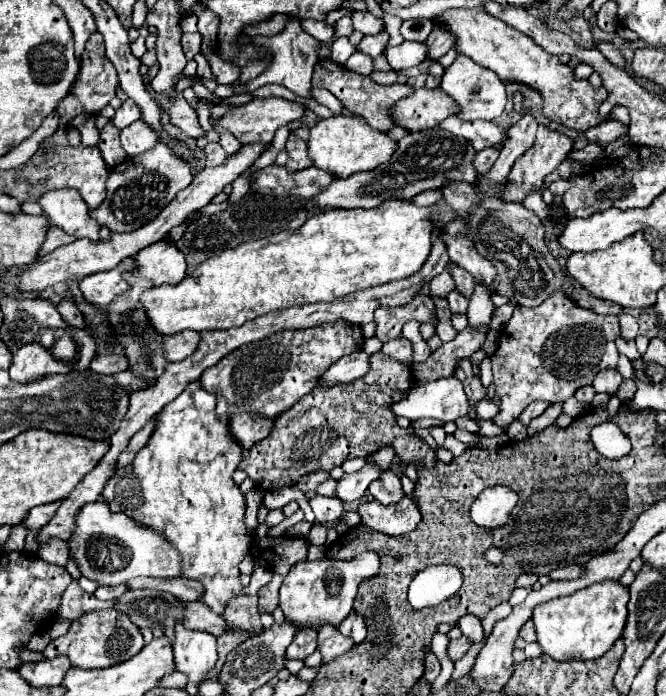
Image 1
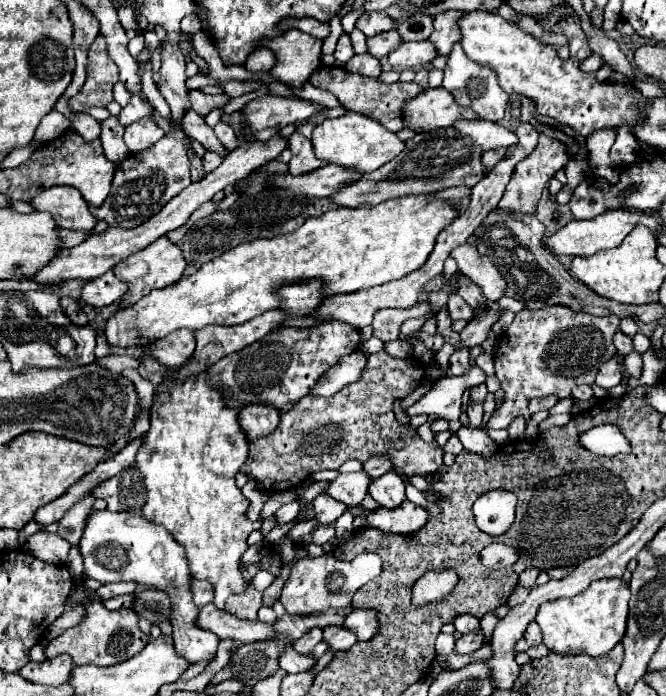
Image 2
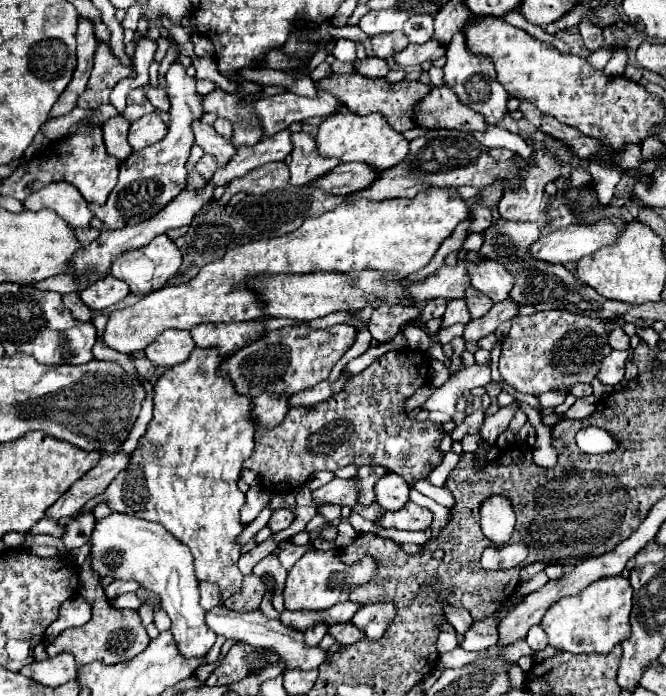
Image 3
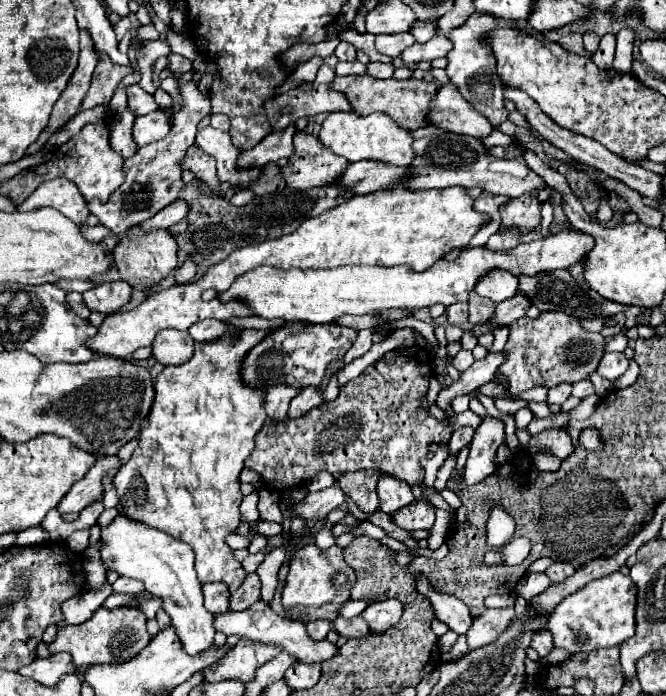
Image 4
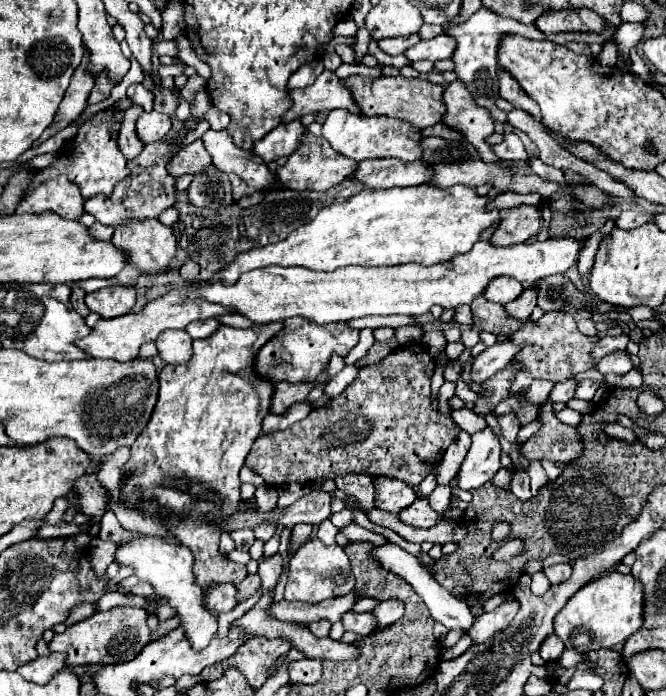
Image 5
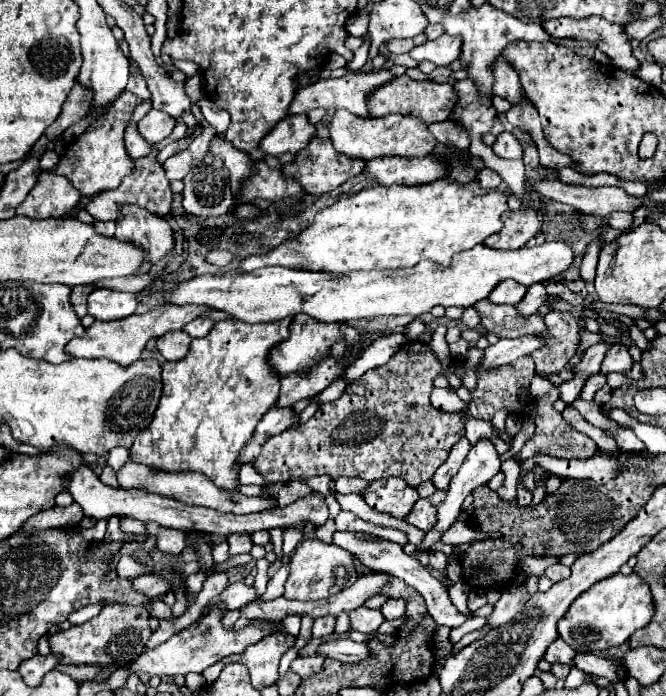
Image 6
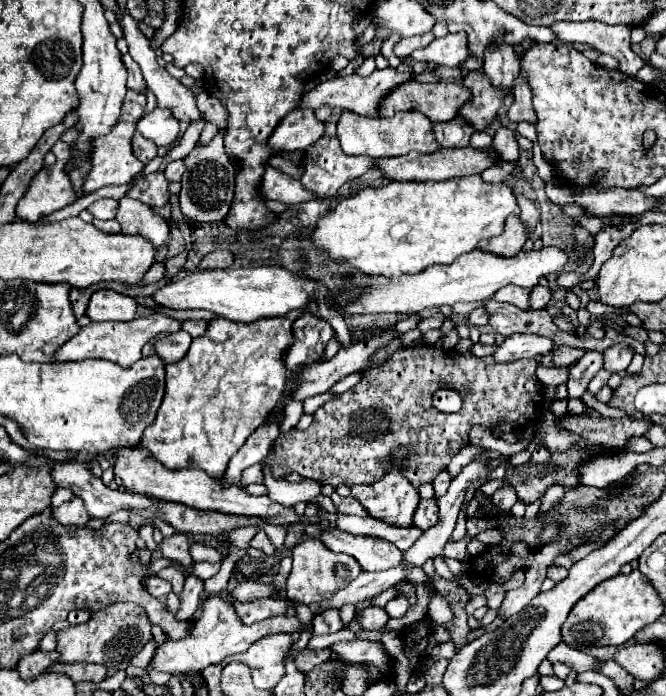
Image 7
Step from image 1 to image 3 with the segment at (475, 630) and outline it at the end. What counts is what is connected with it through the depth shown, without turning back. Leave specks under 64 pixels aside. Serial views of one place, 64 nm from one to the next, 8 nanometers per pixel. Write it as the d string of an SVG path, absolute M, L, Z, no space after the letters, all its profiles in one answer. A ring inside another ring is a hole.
M450 606L450 608L446 608L446 622L450 622L458 634L466 634L466 630L472 626L474 620L466 608Z

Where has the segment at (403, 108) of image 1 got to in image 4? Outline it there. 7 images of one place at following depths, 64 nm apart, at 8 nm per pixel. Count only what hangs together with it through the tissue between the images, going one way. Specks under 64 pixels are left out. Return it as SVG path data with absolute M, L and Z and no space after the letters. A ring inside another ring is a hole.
M444 84L434 96L430 124L448 132L472 136L476 140L486 138L494 130L488 118L476 112L476 108L472 108L472 104L460 96L454 84Z

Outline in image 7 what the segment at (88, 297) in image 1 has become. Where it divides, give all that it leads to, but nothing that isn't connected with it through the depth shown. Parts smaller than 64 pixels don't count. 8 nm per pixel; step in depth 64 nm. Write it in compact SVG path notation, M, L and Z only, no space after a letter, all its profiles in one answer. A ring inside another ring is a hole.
M96 290L90 298L86 316L90 320L128 322L136 318L136 302L130 296L112 290Z

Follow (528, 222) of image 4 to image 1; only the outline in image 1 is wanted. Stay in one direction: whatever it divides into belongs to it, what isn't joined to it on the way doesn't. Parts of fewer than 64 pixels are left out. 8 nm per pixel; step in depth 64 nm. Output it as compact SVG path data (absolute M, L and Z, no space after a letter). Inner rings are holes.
M538 126L538 136L536 136L536 142L534 146L520 158L516 160L510 176L508 176L508 184L506 184L506 192L502 194L504 202L516 202L516 204L522 204L524 198L534 192L534 190L540 190L542 184L544 184L544 178L554 172L566 158L568 158L568 152L572 150L572 140L560 132L554 132L546 126Z

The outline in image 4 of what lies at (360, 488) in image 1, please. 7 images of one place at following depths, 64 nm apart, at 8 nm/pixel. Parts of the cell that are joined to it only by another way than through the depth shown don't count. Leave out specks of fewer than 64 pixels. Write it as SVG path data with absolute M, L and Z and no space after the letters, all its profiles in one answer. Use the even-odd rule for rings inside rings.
M334 484L326 490L310 492L302 502L294 504L292 514L302 520L324 520L330 510L338 508L344 502L346 502L346 494L340 490L338 484Z

